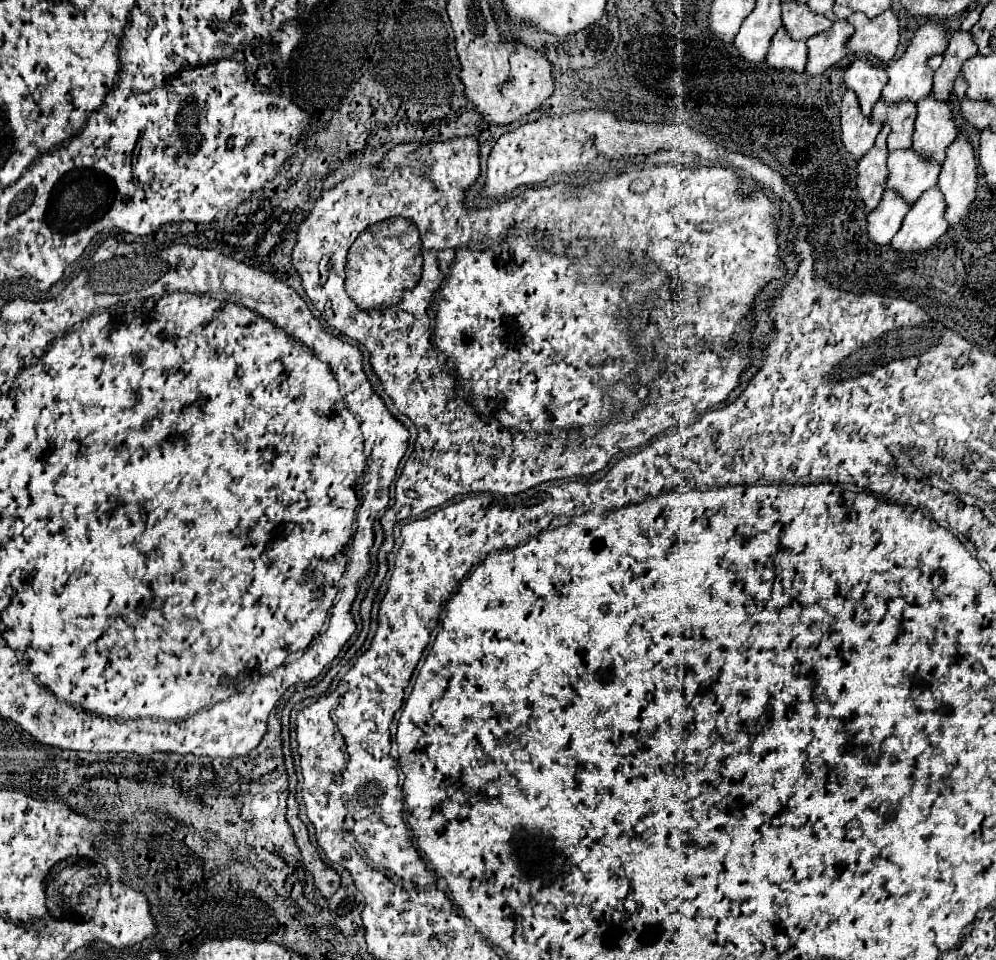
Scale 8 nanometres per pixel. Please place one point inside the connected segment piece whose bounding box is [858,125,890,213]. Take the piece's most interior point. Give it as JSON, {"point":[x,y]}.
{"point":[872,171]}

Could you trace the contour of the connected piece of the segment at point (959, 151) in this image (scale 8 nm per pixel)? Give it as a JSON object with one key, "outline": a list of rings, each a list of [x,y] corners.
{"outline":[[[960,135],[946,151],[946,163],[938,179],[938,187],[946,201],[946,221],[948,231],[954,231],[966,215],[970,213],[972,201],[976,197],[976,161],[972,145]]]}

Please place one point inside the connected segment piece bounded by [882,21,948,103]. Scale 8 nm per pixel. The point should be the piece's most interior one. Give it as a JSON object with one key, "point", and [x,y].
{"point":[909,79]}

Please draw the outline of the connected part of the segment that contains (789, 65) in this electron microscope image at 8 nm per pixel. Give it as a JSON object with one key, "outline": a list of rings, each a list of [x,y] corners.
{"outline":[[[780,27],[772,37],[770,51],[766,53],[766,67],[784,73],[788,71],[802,73],[804,65],[806,65],[806,43],[792,41],[788,33]]]}

